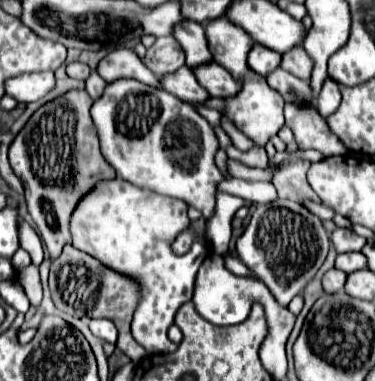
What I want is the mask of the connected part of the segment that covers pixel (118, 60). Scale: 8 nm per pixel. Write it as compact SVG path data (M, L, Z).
M115 49L111 51L97 67L97 73L107 81L113 83L117 79L135 79L149 87L161 89L161 79L149 71L143 61L131 49Z

